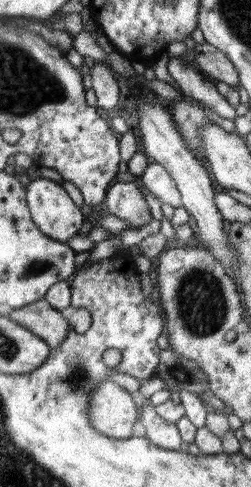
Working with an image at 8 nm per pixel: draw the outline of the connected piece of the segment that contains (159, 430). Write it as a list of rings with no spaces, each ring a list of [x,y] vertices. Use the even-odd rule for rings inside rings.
[[[136,391],[132,397],[135,406],[142,409],[140,421],[146,429],[147,437],[152,442],[152,445],[164,450],[181,451],[182,436],[180,436],[178,427],[158,416],[150,399],[144,397],[139,391]]]

